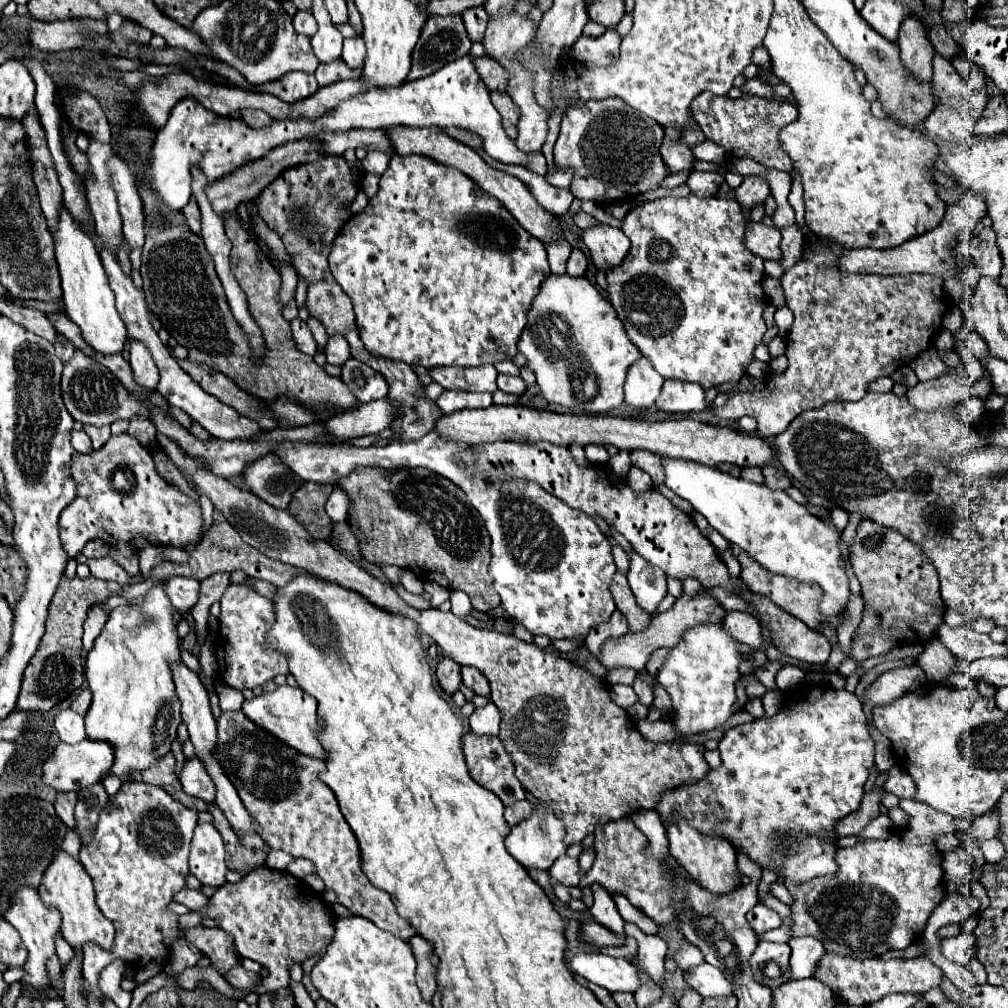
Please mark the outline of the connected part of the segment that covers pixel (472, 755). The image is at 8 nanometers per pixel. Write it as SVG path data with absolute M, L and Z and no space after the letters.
M469 732L463 736L463 750L465 750L465 760L467 760L469 774L473 776L473 780L477 780L487 790L495 792L505 806L525 798L527 792L521 786L521 782L517 782L517 776L513 774L513 762L497 736L477 736L477 734Z

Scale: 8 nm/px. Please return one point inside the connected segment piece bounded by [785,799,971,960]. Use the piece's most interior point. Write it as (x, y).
(884, 891)

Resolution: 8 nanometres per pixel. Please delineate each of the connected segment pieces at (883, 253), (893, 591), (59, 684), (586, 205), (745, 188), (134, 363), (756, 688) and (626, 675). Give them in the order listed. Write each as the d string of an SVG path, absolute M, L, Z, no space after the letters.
M965 194L965 198L959 204L949 204L943 222L931 230L925 232L913 240L903 242L897 248L889 250L873 250L873 248L857 248L857 250L847 250L841 258L841 270L845 272L873 272L873 274L937 274L941 278L949 278L957 272L957 264L951 256L951 246L957 242L957 236L961 232L973 232L981 216L985 214L985 202L981 196L975 194Z
M861 520L849 546L849 562L861 582L865 608L871 608L879 618L879 624L871 634L853 638L853 656L857 660L887 654L893 646L927 644L937 636L937 628L943 624L945 614L937 572L913 542L877 522Z
M63 576L57 592L49 606L49 618L47 618L47 632L41 638L41 646L37 654L31 658L29 666L23 672L23 686L17 700L17 710L41 710L47 712L55 708L59 702L69 698L73 692L77 692L83 684L83 666L81 666L81 634L83 634L83 622L87 618L87 610L109 596L113 596L121 586L109 580L99 578L67 578Z
M583 200L581 210L583 210L583 212L587 212L587 214L591 214L593 218L597 218L597 220L601 220L601 222L611 224L611 226L621 226L621 222L619 222L619 220L615 220L615 218L607 216L607 214L605 214L605 210L603 210L597 202L593 202L593 200Z
M747 176L743 180L743 184L735 192L737 192L735 200L741 206L753 208L755 204L763 204L765 202L765 198L771 194L771 188L769 188L769 184L765 182L763 176Z
M131 340L131 358L129 364L133 368L135 374L135 382L147 390L155 390L157 382L159 382L159 372L157 366L149 354L149 348L145 348L145 344Z
M745 676L743 680L747 682L747 696L749 698L763 698L765 696L767 688L761 682L757 682L753 676Z
M613 668L613 672L609 670L607 672L607 680L611 682L611 684L631 684L634 682L635 676L637 676L637 672L633 672L633 670L629 670L629 668Z

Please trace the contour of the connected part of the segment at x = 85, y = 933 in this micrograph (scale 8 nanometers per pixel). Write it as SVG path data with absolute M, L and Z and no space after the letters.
M61 850L53 858L49 868L45 870L41 886L39 886L39 894L47 906L57 908L61 912L61 918L63 918L61 934L73 948L81 948L85 942L97 942L103 948L111 950L113 938L115 938L115 928L113 928L111 920L107 920L103 916L103 912L99 910L99 906L95 904L93 882L79 860L75 860L71 854Z

